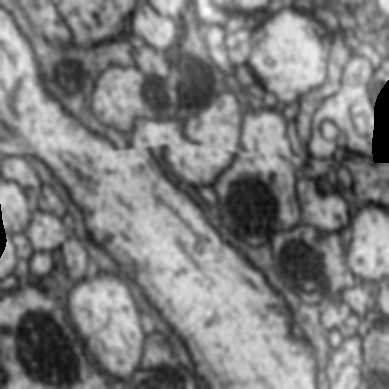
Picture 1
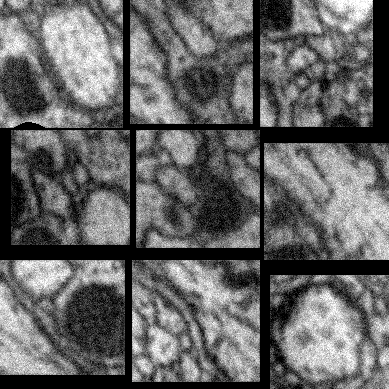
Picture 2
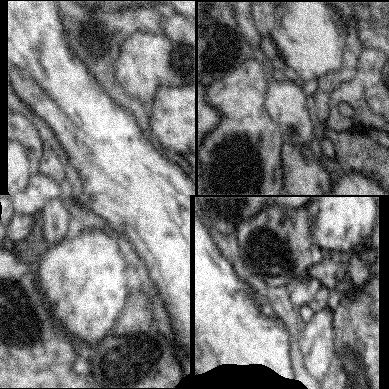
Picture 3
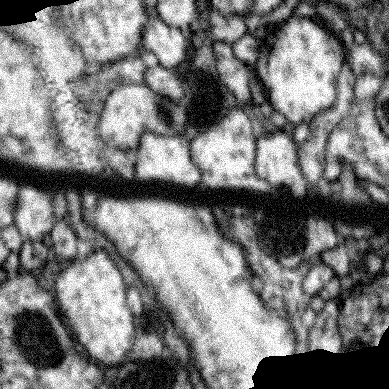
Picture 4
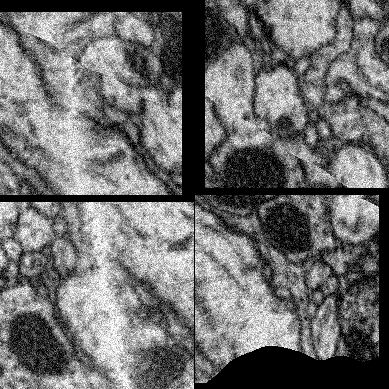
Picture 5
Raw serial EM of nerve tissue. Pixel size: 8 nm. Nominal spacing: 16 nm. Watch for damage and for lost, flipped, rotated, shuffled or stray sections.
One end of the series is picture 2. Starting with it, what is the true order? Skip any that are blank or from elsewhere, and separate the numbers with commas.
2, 4, 5, 3, 1

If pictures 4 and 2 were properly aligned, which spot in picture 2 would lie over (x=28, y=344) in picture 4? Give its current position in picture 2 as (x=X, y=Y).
(x=11, y=94)

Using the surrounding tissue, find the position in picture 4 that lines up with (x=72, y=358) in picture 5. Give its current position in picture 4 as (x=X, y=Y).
(x=71, y=352)

